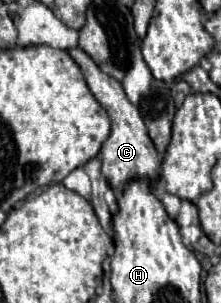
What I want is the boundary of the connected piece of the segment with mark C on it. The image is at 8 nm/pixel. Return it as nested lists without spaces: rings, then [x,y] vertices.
[[[75,46],[75,48],[69,48],[67,52],[71,54],[71,58],[81,68],[81,72],[83,72],[83,76],[87,80],[87,86],[93,92],[95,100],[107,110],[107,114],[111,118],[111,134],[101,146],[103,176],[109,180],[109,184],[113,188],[119,188],[119,190],[123,190],[125,184],[131,178],[149,178],[153,182],[155,176],[159,176],[161,166],[159,166],[159,160],[157,160],[157,150],[155,150],[155,146],[153,146],[153,142],[151,142],[151,138],[147,134],[147,128],[143,124],[141,114],[139,114],[139,108],[129,102],[129,98],[125,96],[125,92],[121,88],[121,84],[115,78],[111,78],[109,74],[99,70],[99,66],[93,62],[93,58],[85,50]]]

